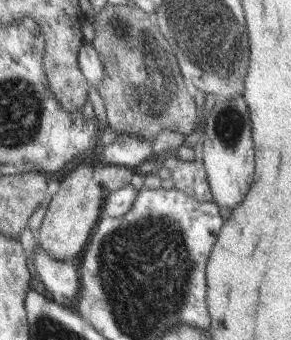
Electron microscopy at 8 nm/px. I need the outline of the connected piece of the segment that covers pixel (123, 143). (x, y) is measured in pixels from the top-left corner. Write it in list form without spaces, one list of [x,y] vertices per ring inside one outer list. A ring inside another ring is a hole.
[[[120,133],[118,139],[113,139],[113,143],[104,148],[102,155],[104,155],[105,163],[132,169],[146,159],[156,157],[152,151],[152,143],[125,133]]]

